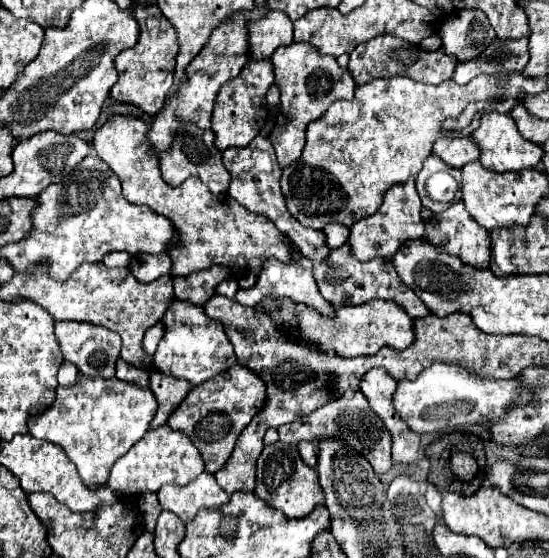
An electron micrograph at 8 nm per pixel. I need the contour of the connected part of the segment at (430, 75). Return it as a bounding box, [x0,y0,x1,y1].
[349,36,457,84]

